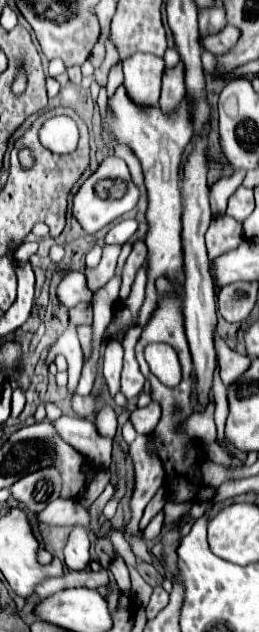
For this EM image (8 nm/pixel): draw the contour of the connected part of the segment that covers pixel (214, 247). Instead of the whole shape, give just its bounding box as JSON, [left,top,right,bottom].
[205,216,243,262]

